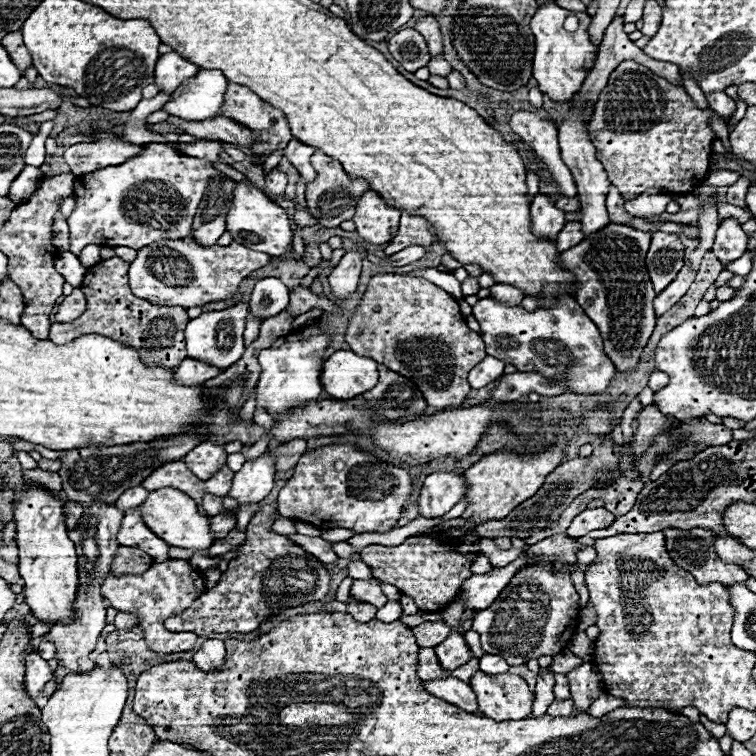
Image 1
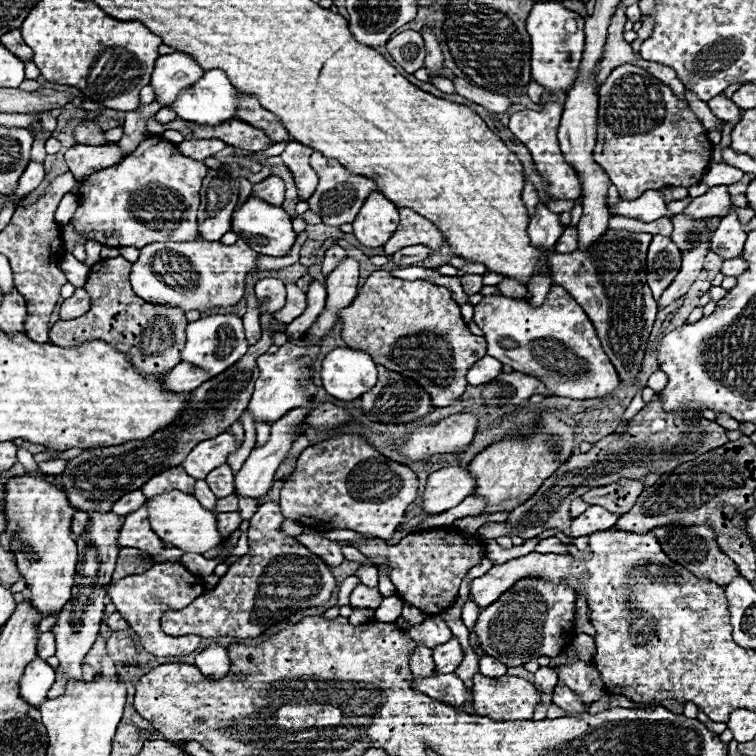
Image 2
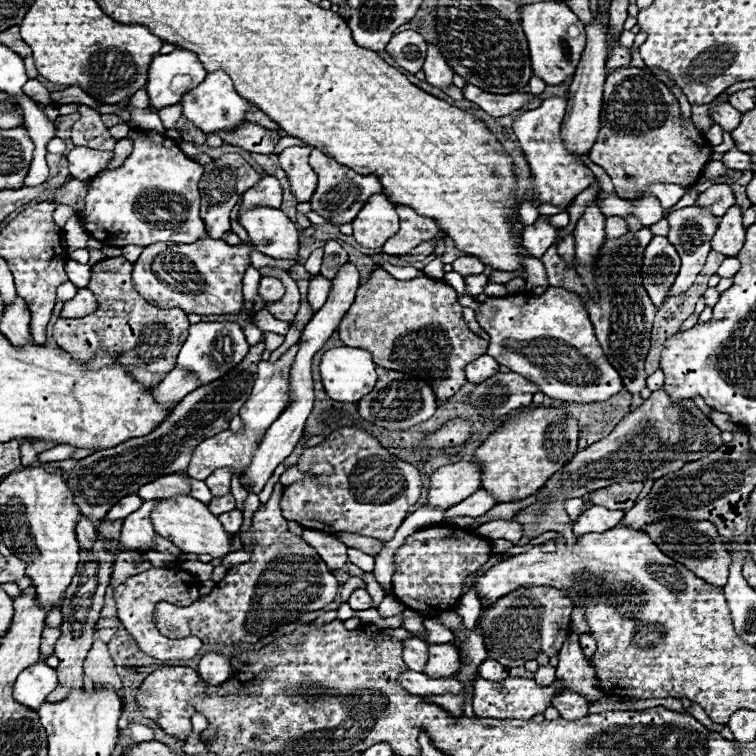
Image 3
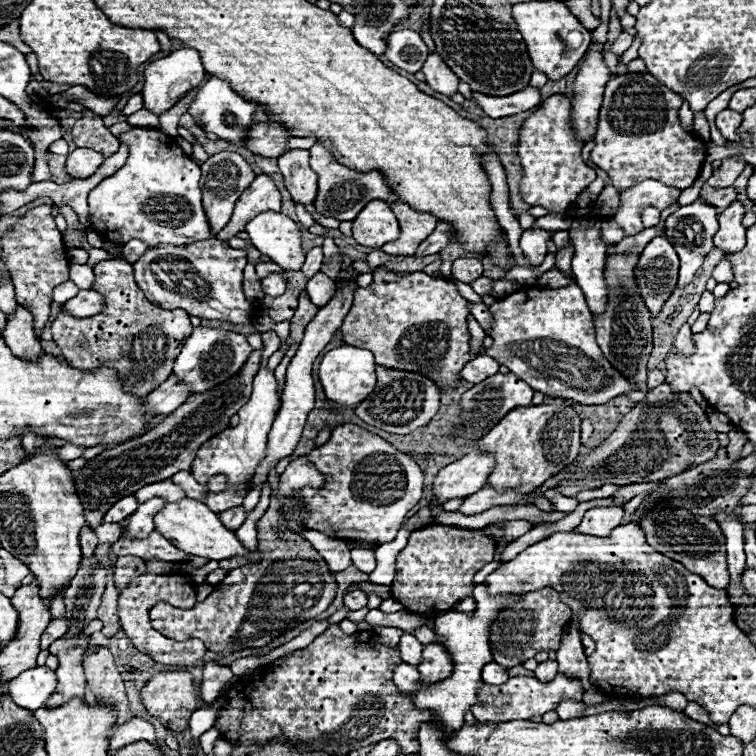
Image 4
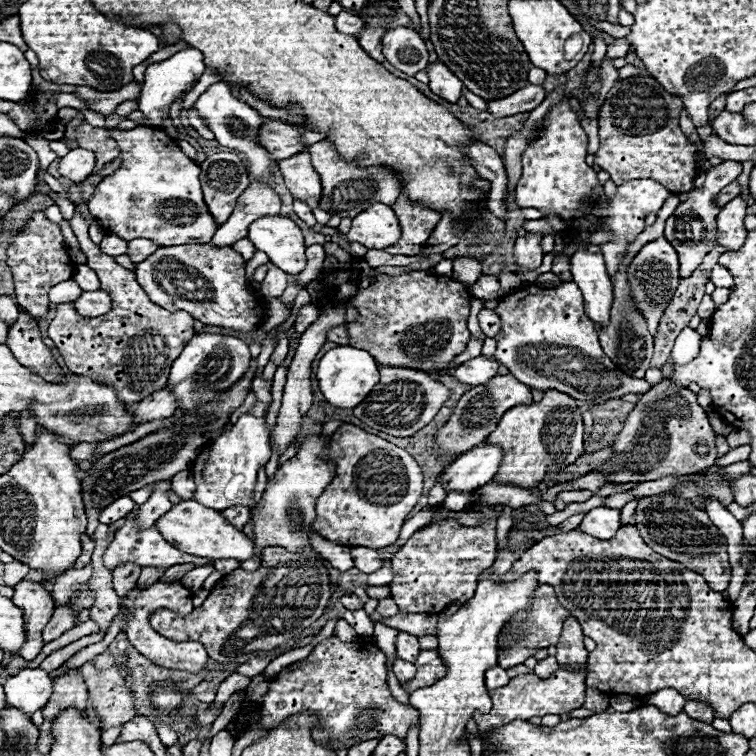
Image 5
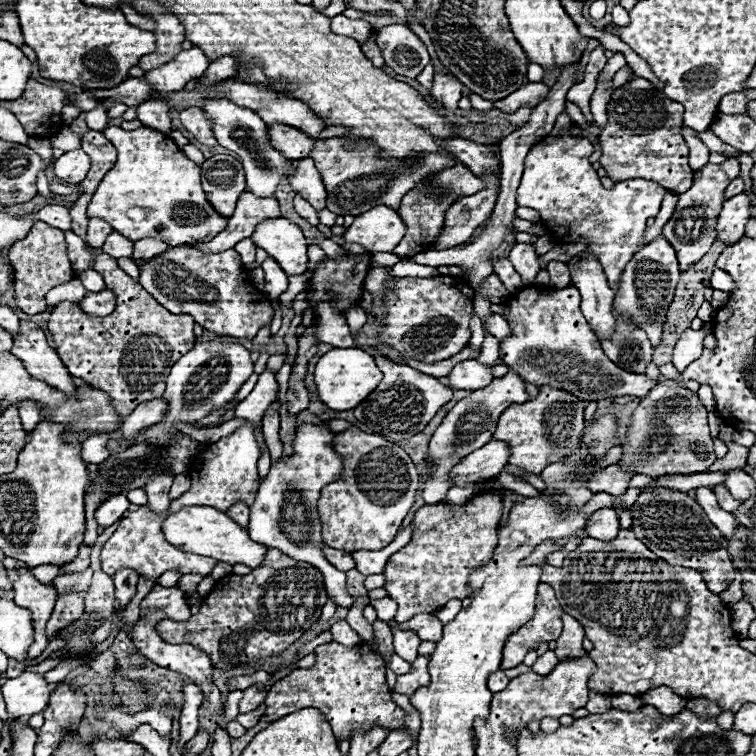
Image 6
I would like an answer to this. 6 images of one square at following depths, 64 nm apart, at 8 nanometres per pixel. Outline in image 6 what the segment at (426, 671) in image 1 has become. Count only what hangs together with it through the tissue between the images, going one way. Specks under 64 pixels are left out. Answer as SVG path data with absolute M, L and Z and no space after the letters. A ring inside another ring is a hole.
M392 626L392 636L394 636L394 650L398 656L402 656L404 660L412 662L416 660L418 656L418 644L420 644L420 638L416 636L416 632L412 630L400 630L396 626Z

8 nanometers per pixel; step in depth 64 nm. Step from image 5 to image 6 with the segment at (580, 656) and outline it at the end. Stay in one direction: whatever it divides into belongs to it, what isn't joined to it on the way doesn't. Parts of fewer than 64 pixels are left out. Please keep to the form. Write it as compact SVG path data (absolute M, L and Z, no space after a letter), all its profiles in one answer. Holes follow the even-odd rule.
M568 614L562 616L562 622L564 622L564 628L562 628L562 636L558 638L558 646L556 646L556 656L558 660L570 660L570 658L576 658L576 656L582 656L584 654L584 648L582 648L582 640L584 640L584 628Z

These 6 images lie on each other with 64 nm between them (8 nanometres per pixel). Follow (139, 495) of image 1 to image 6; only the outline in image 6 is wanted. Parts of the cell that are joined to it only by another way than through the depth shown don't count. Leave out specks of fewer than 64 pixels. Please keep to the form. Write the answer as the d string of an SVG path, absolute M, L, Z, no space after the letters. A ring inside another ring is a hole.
M124 494L108 496L108 498L96 508L94 518L96 518L96 522L98 522L102 528L108 528L108 526L112 526L114 522L118 522L118 520L124 516L124 512L128 510L128 506L130 506L130 502L128 502L128 498L126 498Z

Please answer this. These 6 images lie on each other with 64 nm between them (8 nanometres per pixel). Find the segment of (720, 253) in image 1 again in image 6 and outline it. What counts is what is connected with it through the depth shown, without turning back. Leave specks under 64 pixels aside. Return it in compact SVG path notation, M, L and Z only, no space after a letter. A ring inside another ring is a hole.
M744 192L724 202L718 216L718 240L732 246L744 238L744 226L750 220L750 206L750 198Z

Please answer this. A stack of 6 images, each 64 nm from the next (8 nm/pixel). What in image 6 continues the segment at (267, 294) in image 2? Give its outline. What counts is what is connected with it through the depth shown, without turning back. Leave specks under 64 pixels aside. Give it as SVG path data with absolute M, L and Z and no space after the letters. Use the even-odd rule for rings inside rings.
M268 256L264 262L262 262L262 270L266 274L266 286L264 286L264 292L266 296L272 300L272 298L278 298L286 288L288 288L288 276L284 274L284 270L276 264L276 260L272 260L272 256Z

